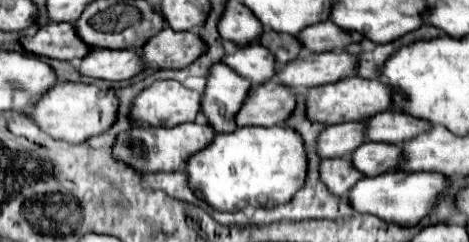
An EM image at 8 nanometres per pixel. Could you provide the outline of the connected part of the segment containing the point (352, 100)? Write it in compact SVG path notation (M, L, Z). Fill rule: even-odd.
M349 77L327 85L317 85L309 89L307 99L307 119L321 125L335 125L345 121L365 121L375 113L381 113L391 107L391 91L387 85L383 85L377 79L361 79L361 77Z

